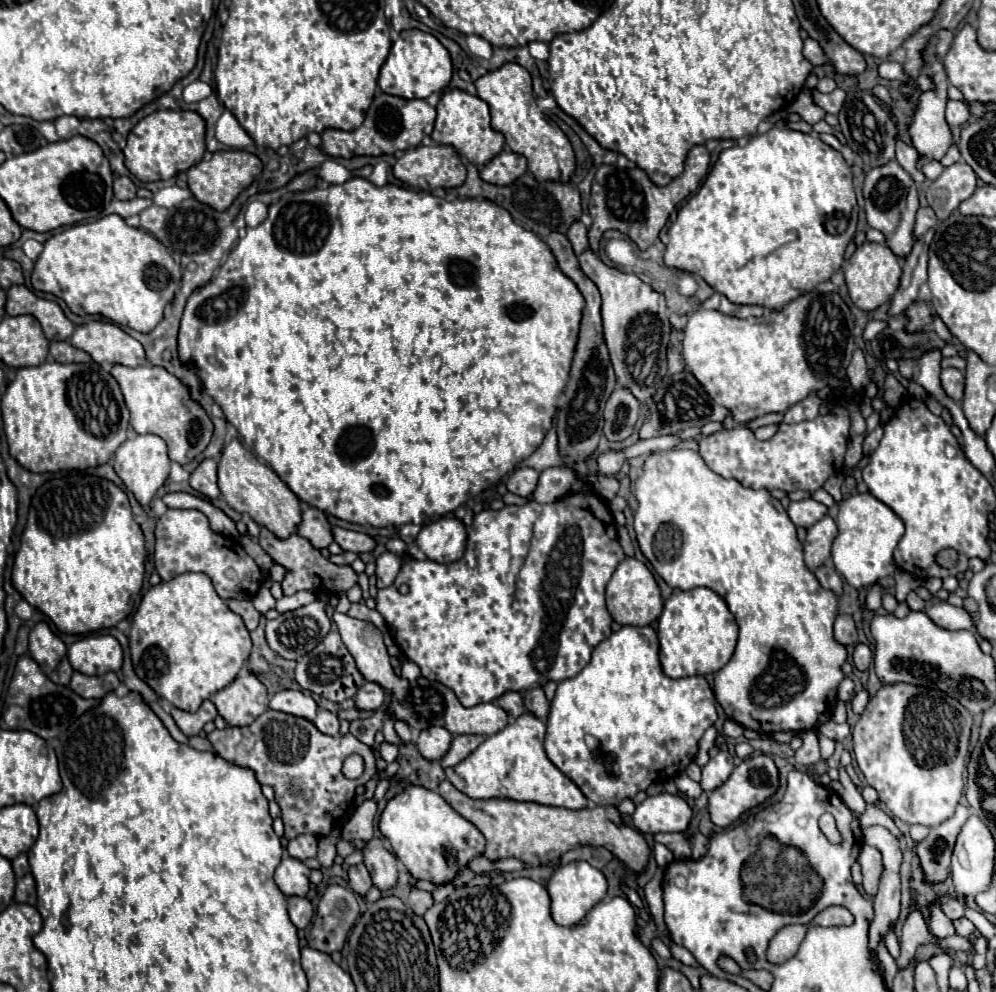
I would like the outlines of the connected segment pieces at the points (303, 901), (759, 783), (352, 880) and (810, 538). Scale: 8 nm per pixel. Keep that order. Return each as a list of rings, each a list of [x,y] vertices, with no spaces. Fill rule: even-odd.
[[[289,898],[289,918],[291,922],[297,926],[297,928],[305,928],[309,922],[311,922],[311,916],[313,916],[313,906],[307,898]]]
[[[757,754],[757,756],[745,758],[739,766],[735,766],[733,774],[729,776],[729,780],[723,786],[719,786],[717,790],[713,790],[709,794],[709,814],[711,814],[711,822],[715,826],[719,826],[719,828],[727,828],[743,812],[747,812],[747,810],[763,804],[777,790],[779,790],[779,770],[777,770],[775,762],[769,756],[765,756],[765,754]],[[745,764],[747,764],[747,778],[745,778]]]
[[[363,864],[349,868],[349,884],[361,896],[365,896],[369,892],[373,882],[371,882],[371,876],[369,876],[369,872],[367,872],[367,868]]]
[[[823,516],[817,524],[807,530],[805,540],[805,564],[809,570],[821,566],[831,556],[831,544],[837,536],[837,526],[831,516]]]

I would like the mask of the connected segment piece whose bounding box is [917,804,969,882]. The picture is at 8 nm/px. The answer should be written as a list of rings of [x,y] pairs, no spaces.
[[[959,804],[957,812],[949,820],[931,828],[929,836],[917,844],[917,856],[929,880],[939,882],[949,876],[949,858],[953,852],[953,844],[967,818],[969,810]]]

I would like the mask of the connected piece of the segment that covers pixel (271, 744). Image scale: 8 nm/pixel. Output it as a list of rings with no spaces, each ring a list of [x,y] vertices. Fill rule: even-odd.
[[[265,710],[245,728],[227,726],[223,730],[213,730],[207,734],[207,740],[223,760],[253,770],[259,784],[273,786],[287,840],[293,840],[299,834],[329,836],[335,820],[333,814],[341,814],[341,808],[351,808],[355,788],[375,774],[375,756],[371,748],[353,734],[325,736],[323,732],[317,732],[313,722],[275,710]],[[351,754],[359,754],[365,760],[361,780],[349,780],[341,772],[345,758]]]

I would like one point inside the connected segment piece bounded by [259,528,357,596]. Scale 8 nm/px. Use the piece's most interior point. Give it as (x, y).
(307, 569)

